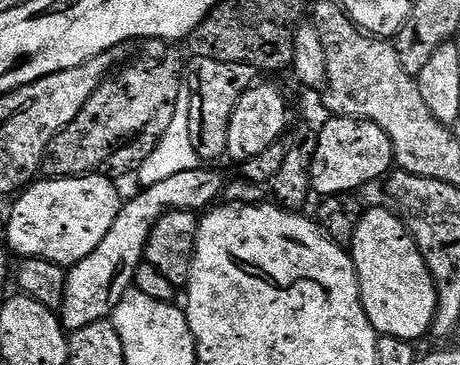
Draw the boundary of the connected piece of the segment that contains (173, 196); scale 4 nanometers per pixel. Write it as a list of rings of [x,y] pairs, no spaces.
[[[198,166],[179,174],[171,174],[171,178],[163,178],[163,182],[148,185],[141,190],[145,192],[139,193],[134,200],[126,199],[122,203],[121,213],[115,218],[111,230],[107,230],[107,238],[103,238],[103,242],[99,242],[99,246],[91,250],[87,258],[68,269],[65,293],[59,309],[61,326],[66,333],[78,332],[83,330],[83,326],[91,326],[112,317],[123,293],[132,285],[135,270],[143,262],[149,235],[160,216],[171,211],[200,213],[214,203],[212,200],[217,195],[222,195],[220,174],[205,167],[209,166]]]

